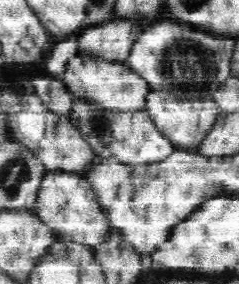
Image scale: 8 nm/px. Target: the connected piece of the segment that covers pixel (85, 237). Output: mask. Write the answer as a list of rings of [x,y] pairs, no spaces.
[[[52,169],[42,175],[40,184],[34,212],[48,227],[51,227],[56,234],[67,235],[76,243],[93,246],[98,241],[104,241],[110,223],[101,210],[102,207],[91,183],[86,178],[74,171]]]

